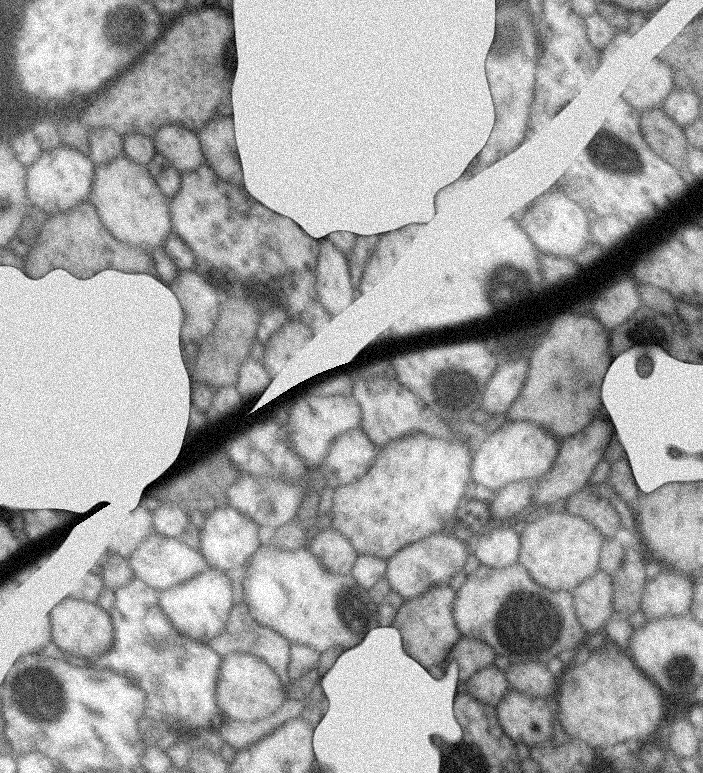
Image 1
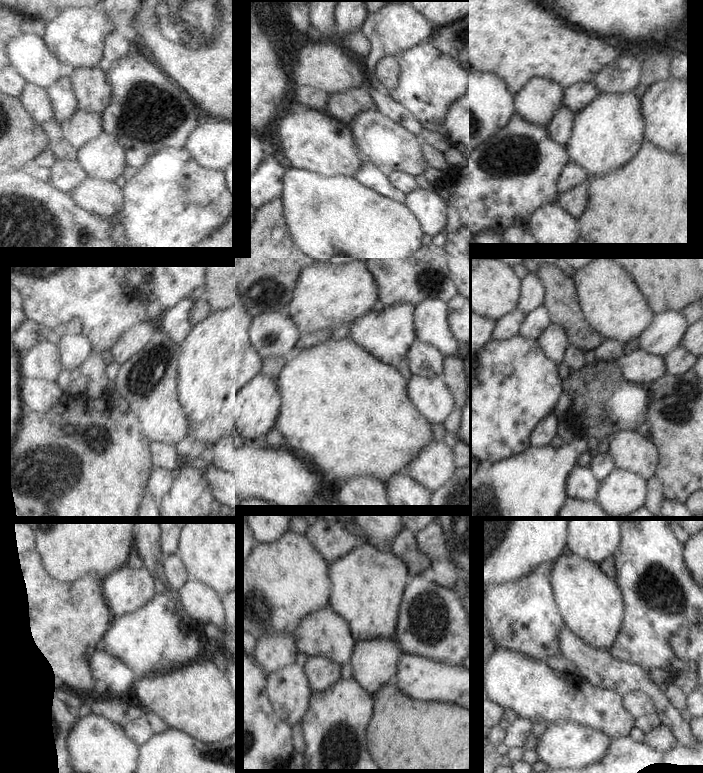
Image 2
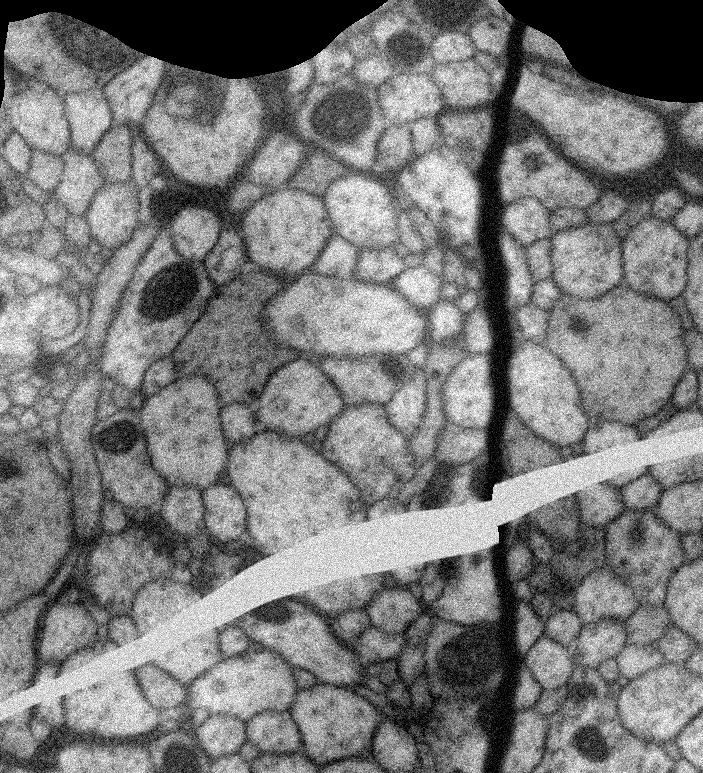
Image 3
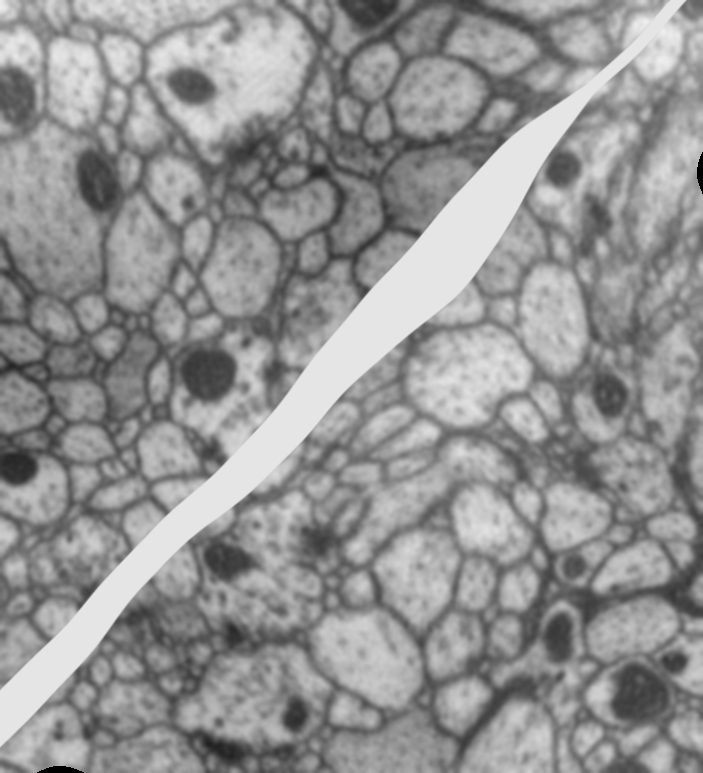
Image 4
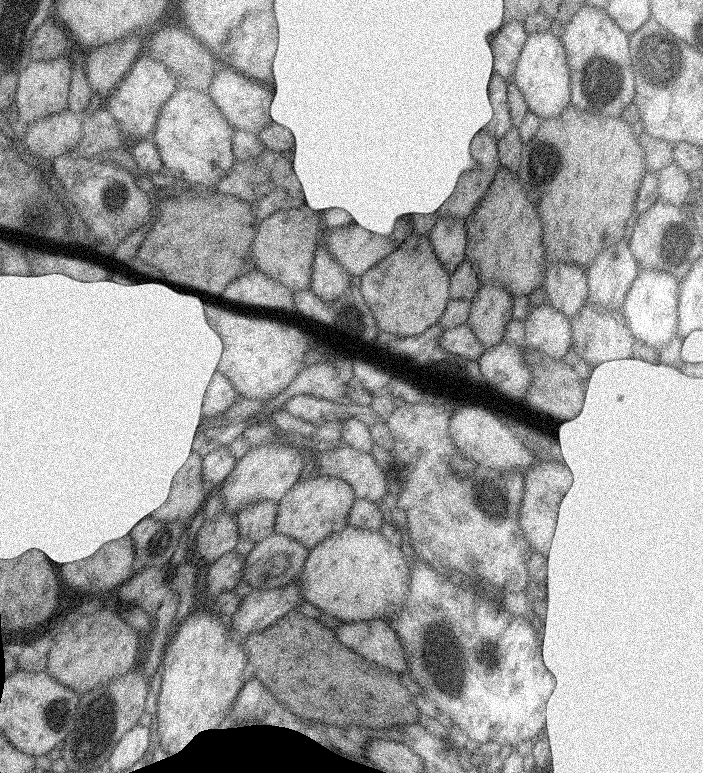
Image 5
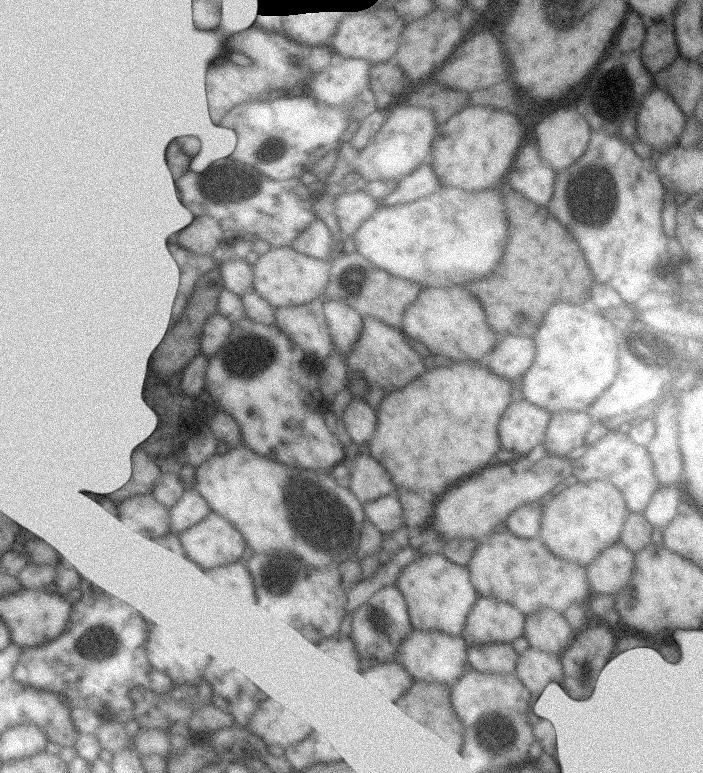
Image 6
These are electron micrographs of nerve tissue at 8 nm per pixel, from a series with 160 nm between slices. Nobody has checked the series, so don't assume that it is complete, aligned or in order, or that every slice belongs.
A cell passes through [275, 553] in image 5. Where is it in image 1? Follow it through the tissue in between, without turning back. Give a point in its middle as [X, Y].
[485, 687]

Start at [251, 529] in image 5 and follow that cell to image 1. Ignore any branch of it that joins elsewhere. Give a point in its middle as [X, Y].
[466, 656]

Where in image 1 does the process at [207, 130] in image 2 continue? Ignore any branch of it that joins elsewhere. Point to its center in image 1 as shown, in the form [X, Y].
[555, 226]

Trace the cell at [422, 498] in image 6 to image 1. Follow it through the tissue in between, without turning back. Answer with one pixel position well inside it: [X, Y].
[432, 561]

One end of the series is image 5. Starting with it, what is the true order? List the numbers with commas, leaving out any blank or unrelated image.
5, 4, 3, 6, 2, 1

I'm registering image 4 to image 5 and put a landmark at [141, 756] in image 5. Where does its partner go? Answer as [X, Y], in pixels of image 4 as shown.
[575, 748]

